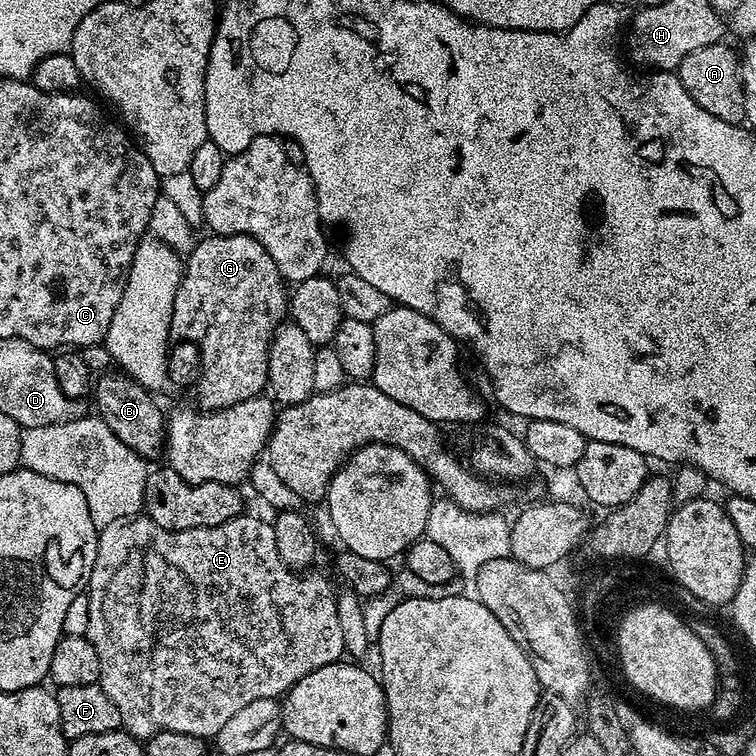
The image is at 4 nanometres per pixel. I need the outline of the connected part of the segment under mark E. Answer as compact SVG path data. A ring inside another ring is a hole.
M147 514L118 518L110 526L99 529L100 541L98 554L94 558L94 570L88 579L86 593L89 598L88 641L98 650L100 659L99 686L101 690L118 706L118 714L123 731L137 738L147 738L162 730L178 730L178 734L194 734L205 738L215 738L218 730L242 706L258 702L258 698L283 697L288 689L293 688L306 674L318 670L327 664L335 664L345 655L342 640L341 623L338 622L337 589L316 570L309 571L299 580L297 573L282 562L278 554L278 542L274 542L274 530L266 519L241 514L222 526L209 528L191 528L181 532L171 532Z

